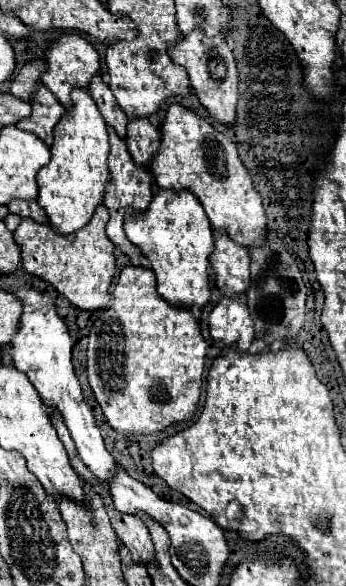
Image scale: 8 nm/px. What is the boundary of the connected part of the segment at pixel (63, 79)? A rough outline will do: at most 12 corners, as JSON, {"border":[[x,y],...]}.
{"border":[[78,33],[48,43],[42,83],[68,109],[74,85],[100,71],[94,47]]}

